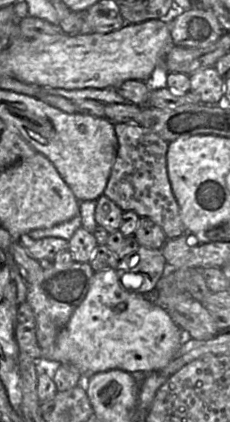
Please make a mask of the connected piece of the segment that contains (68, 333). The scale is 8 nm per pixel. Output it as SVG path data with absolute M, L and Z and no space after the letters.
M116 269L96 271L86 297L57 335L52 360L74 365L84 377L113 369L156 372L169 364L185 341L185 333L147 295L125 290Z

